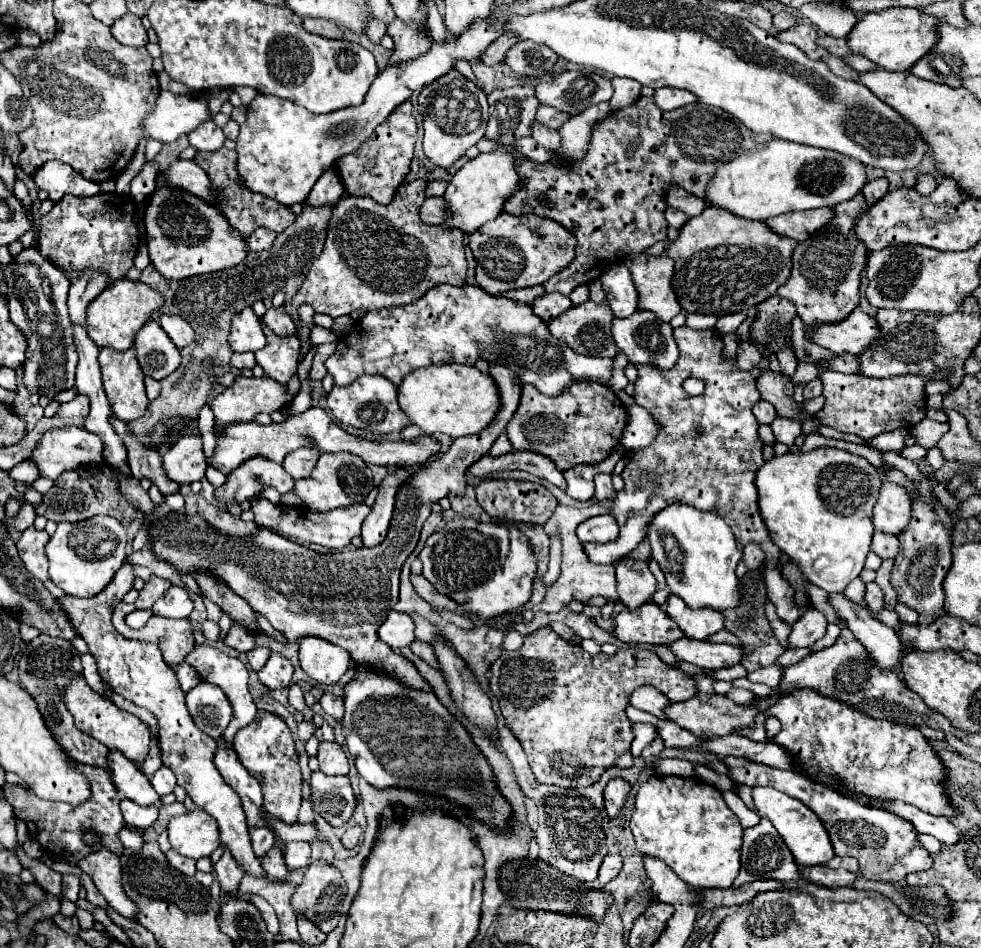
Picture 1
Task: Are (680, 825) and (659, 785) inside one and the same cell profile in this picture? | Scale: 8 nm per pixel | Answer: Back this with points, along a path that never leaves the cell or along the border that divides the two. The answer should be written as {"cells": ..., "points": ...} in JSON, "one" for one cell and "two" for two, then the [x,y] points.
{"cells":"one","points":[[661,825],[652,808]]}

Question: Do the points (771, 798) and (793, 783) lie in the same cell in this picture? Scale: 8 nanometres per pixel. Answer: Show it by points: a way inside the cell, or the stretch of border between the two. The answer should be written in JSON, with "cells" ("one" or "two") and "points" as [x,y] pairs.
{"cells":"two","points":[[753,789],[755,787],[774,787],[776,790],[784,792],[784,794],[806,804],[816,816]]}

